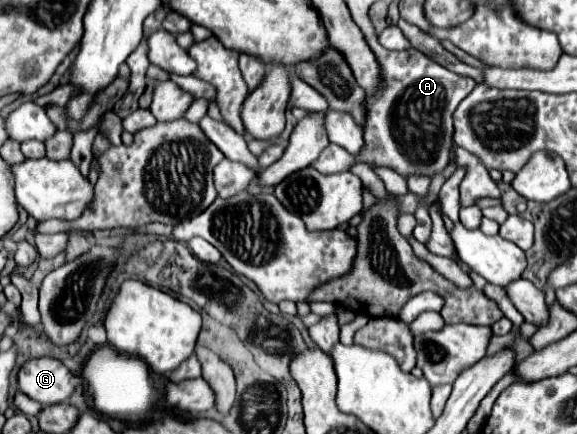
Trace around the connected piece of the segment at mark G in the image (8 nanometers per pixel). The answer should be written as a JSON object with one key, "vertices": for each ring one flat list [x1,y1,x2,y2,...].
{"vertices":[[51,357,27,359,17,373,19,389,41,405,63,403,73,393,69,369]]}

